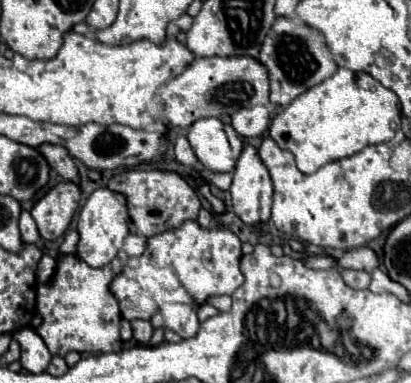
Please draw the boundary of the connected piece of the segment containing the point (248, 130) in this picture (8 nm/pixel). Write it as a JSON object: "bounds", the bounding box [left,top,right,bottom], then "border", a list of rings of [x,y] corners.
{"bounds":[232,106,270,136],"border":[[[254,106],[254,108],[242,108],[232,116],[232,128],[244,136],[260,136],[270,124],[270,114],[266,106]]]}

